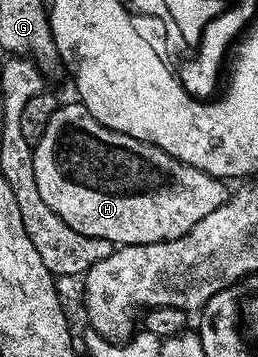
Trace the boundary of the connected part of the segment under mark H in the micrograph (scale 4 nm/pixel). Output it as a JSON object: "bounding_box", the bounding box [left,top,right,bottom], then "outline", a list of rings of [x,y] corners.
{"bounding_box":[32,102,230,246],"outline":[[[79,102],[61,103],[57,107],[54,118],[50,118],[43,134],[35,141],[32,150],[32,169],[34,170],[34,182],[38,182],[38,194],[42,194],[42,202],[46,202],[46,206],[50,206],[50,210],[54,210],[54,214],[58,214],[58,218],[62,218],[62,222],[70,226],[70,230],[78,230],[78,234],[86,234],[90,238],[108,240],[113,246],[153,244],[159,240],[173,240],[179,236],[185,236],[191,228],[198,226],[198,222],[202,222],[202,218],[206,218],[206,214],[211,214],[212,211],[218,210],[218,206],[226,203],[230,195],[229,185],[217,176],[211,176],[186,162],[175,160],[170,154],[166,154],[166,150],[158,150],[158,146],[147,144],[138,138],[130,138],[130,134],[118,134],[102,126],[90,114],[90,110],[86,110],[86,106]]]}

